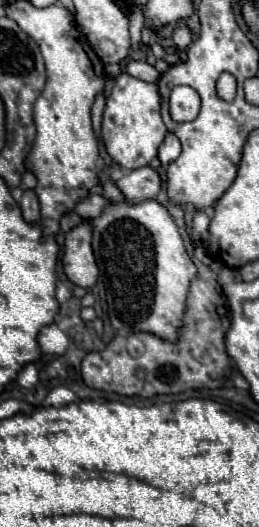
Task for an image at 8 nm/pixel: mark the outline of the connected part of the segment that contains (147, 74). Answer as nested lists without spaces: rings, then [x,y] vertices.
[[[130,60],[124,66],[120,66],[118,72],[126,72],[144,82],[158,82],[158,78],[160,78],[160,72],[154,66],[150,66],[148,62],[136,62],[136,60]]]

